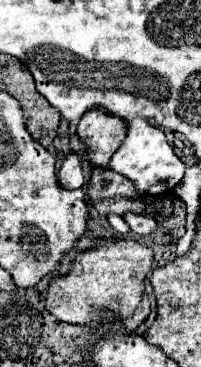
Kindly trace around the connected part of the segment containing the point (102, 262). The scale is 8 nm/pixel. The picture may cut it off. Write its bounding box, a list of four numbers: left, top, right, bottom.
[46,239,152,331]

